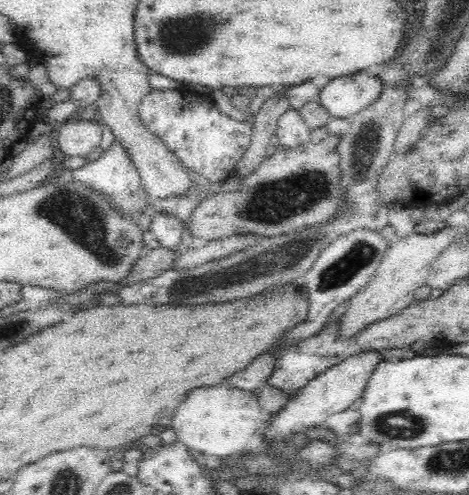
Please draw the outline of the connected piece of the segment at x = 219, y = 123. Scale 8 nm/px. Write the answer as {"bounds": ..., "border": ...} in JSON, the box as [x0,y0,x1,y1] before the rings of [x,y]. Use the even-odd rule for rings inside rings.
{"bounds":[140,89,253,184],"border":[[[151,89],[140,104],[140,116],[143,126],[177,156],[181,167],[192,169],[195,177],[206,178],[211,184],[234,175],[253,134],[251,124],[220,112],[210,97],[177,89]]]}

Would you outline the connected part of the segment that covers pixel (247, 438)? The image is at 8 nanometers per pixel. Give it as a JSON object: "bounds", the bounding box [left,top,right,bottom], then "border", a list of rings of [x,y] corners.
{"bounds":[171,388,267,459],"border":[[[198,388],[188,392],[186,400],[178,404],[172,418],[171,427],[175,430],[177,440],[189,450],[198,450],[227,459],[231,455],[248,452],[258,434],[267,424],[266,415],[257,401],[255,392],[238,388]]]}

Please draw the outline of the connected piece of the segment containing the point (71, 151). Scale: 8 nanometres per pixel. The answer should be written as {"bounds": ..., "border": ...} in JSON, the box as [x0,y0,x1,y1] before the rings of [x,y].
{"bounds":[57,119,101,157],"border":[[[71,119],[58,130],[57,153],[62,157],[86,157],[100,146],[101,126],[96,120]]]}

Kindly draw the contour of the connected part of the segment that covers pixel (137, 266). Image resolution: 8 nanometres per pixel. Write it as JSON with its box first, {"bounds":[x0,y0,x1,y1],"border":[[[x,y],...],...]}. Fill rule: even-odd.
{"bounds":[116,247,180,285],"border":[[[161,247],[148,249],[136,259],[136,262],[131,266],[129,275],[116,283],[122,285],[134,284],[134,282],[158,276],[162,271],[173,268],[173,262],[180,251]]]}

